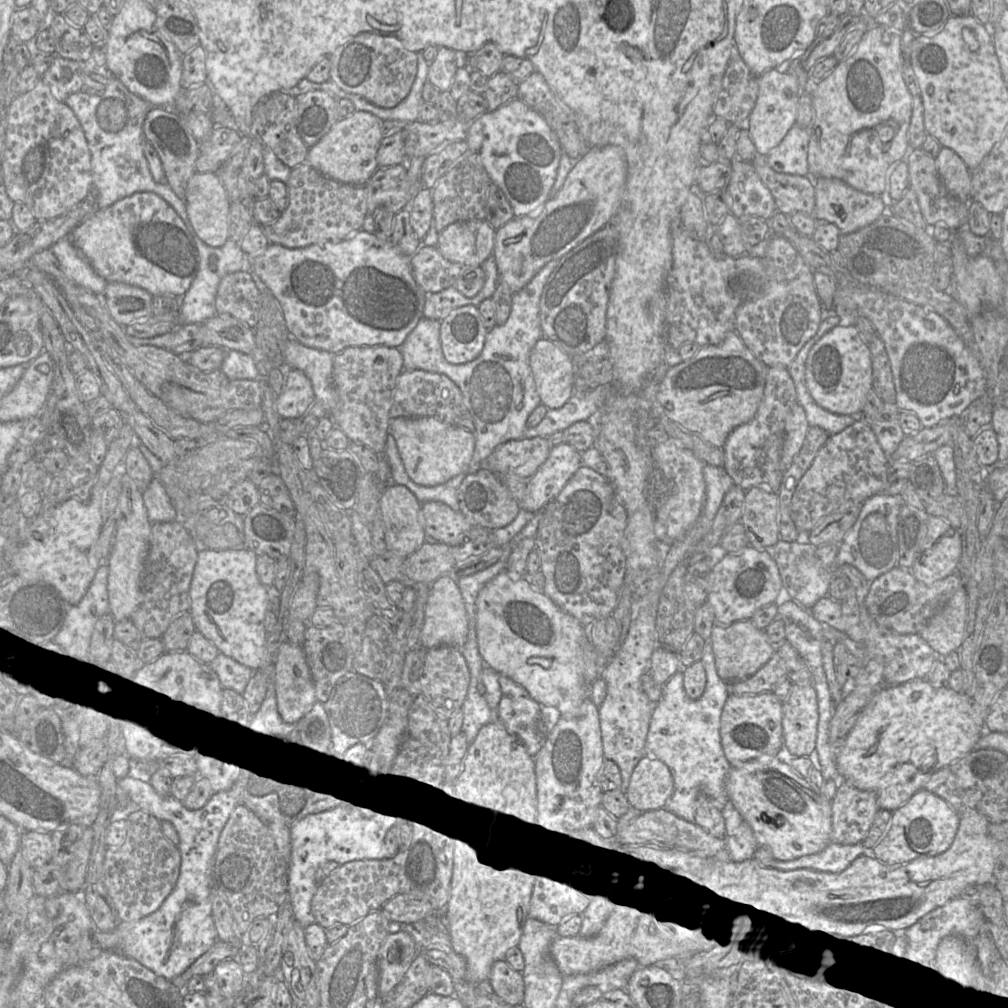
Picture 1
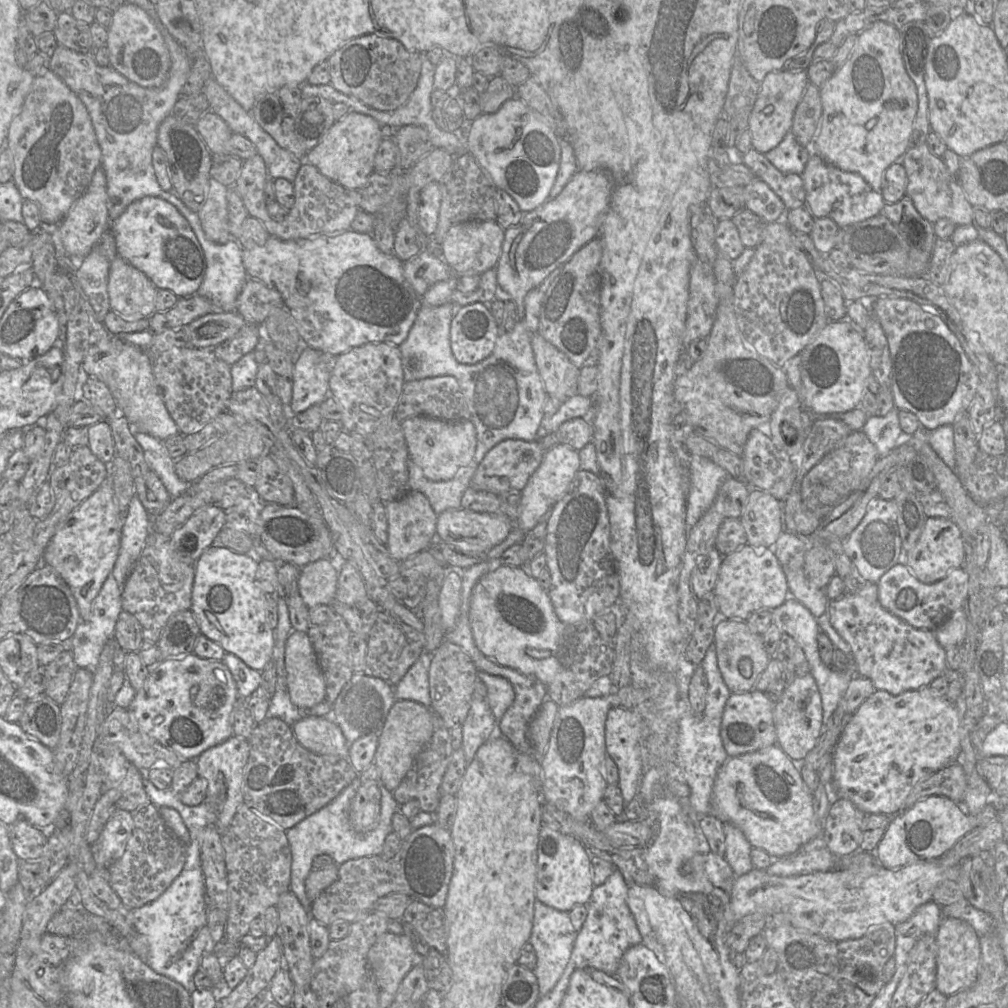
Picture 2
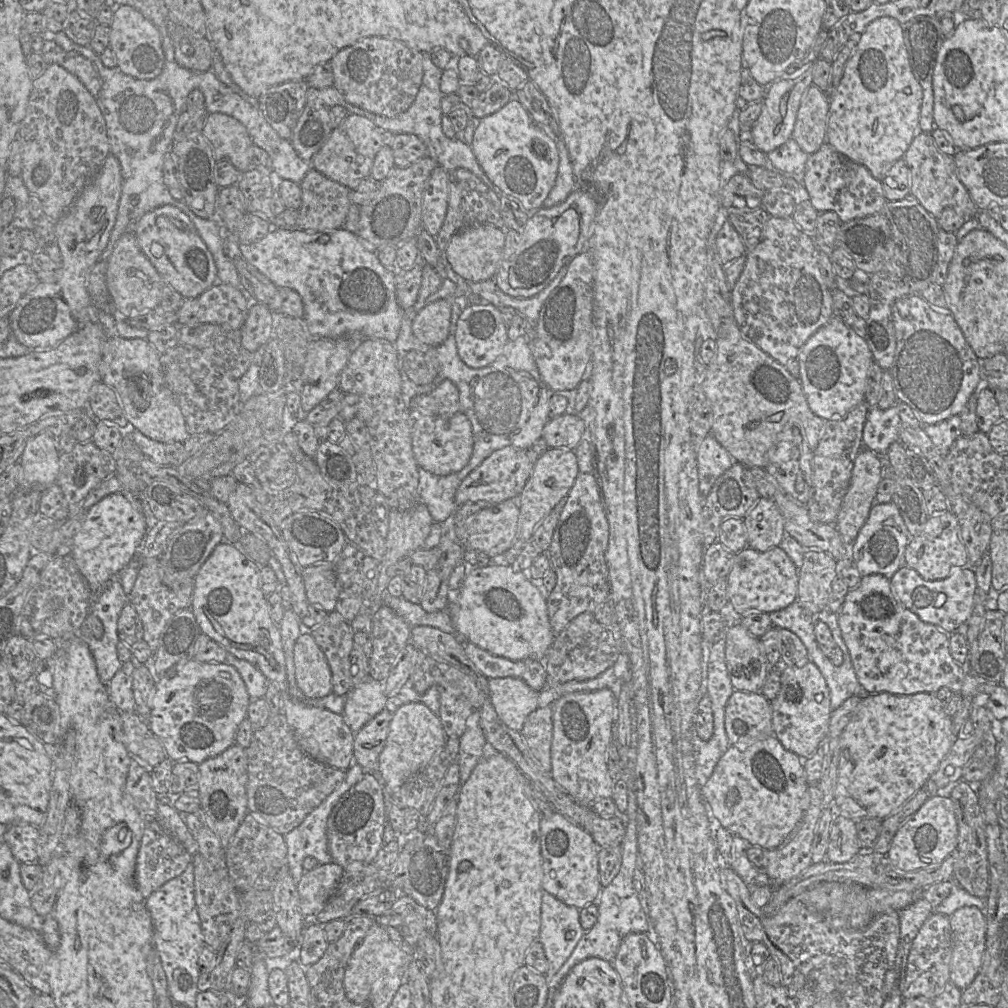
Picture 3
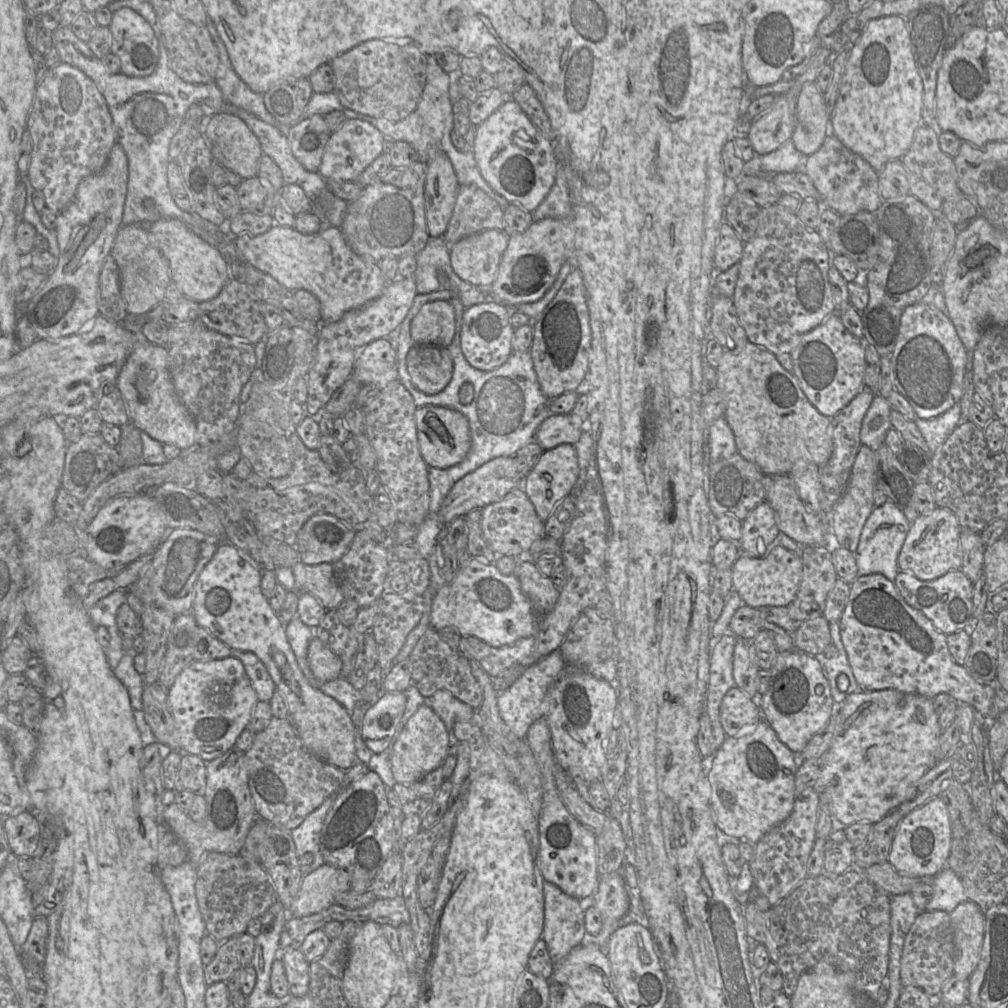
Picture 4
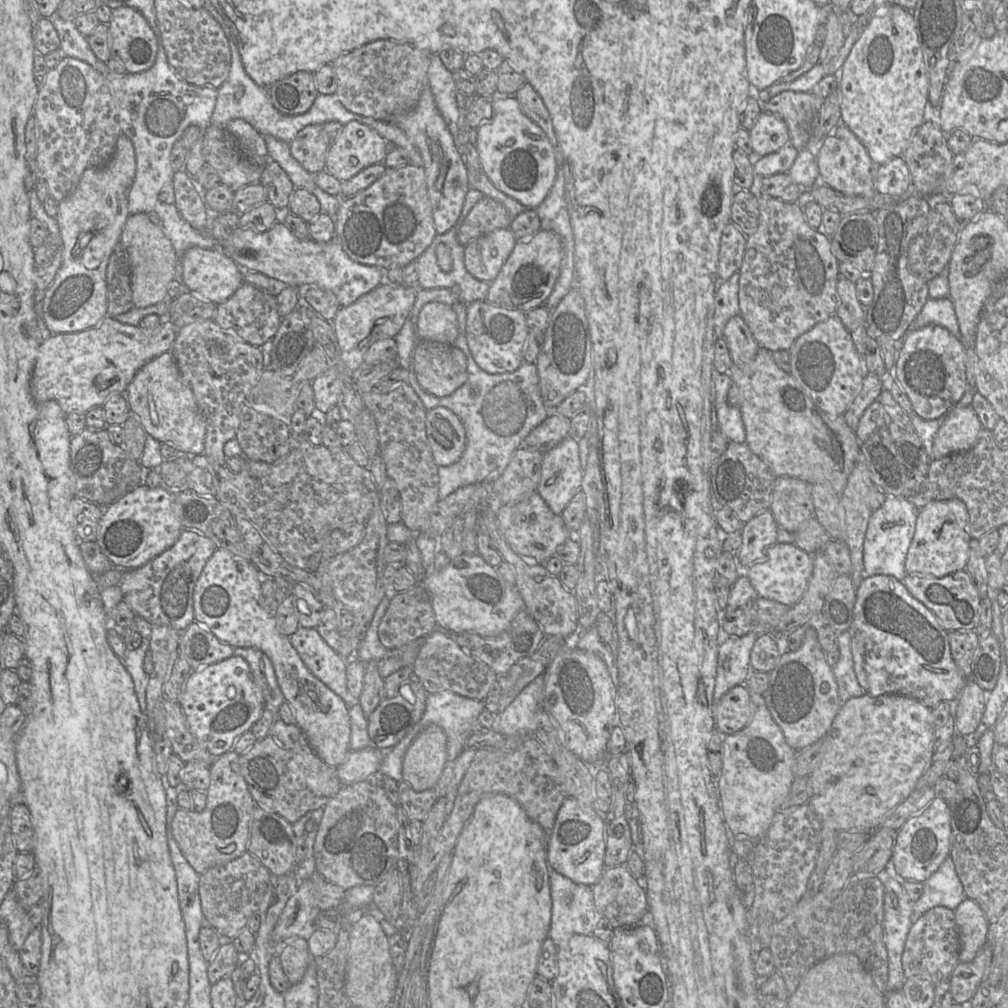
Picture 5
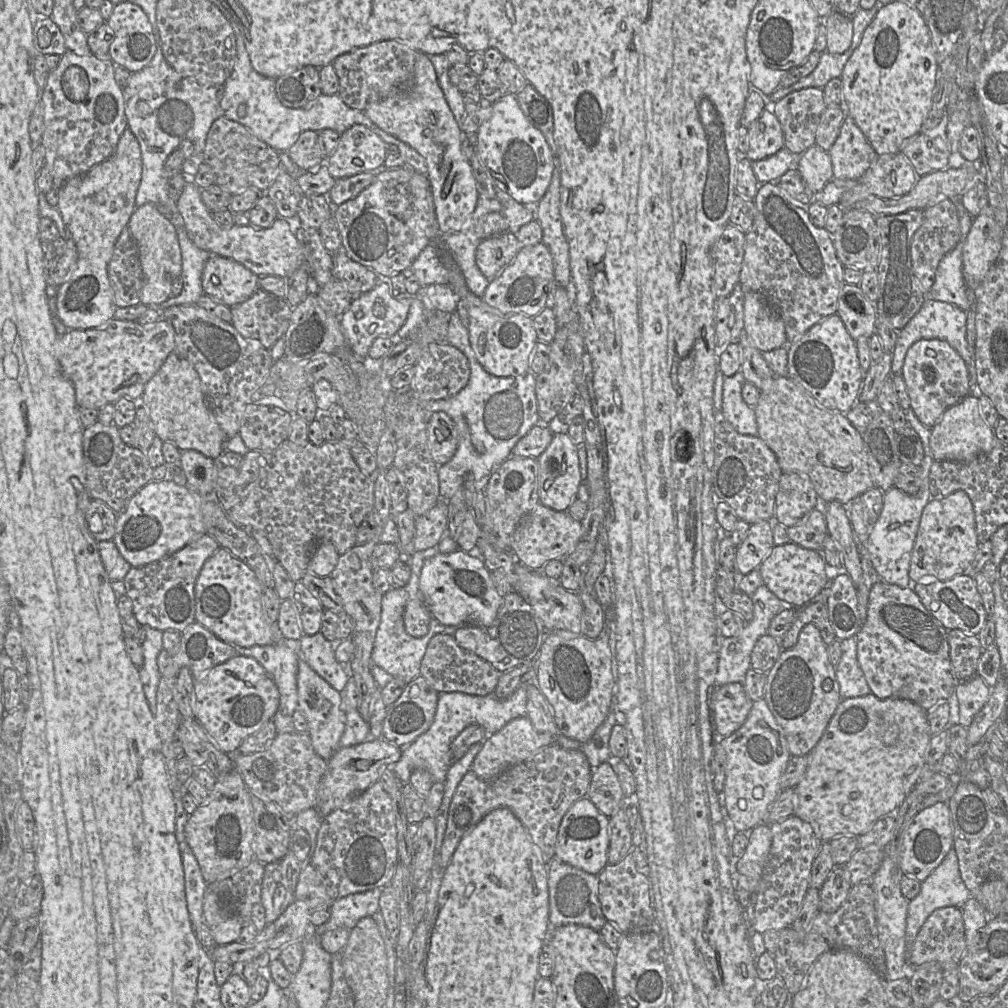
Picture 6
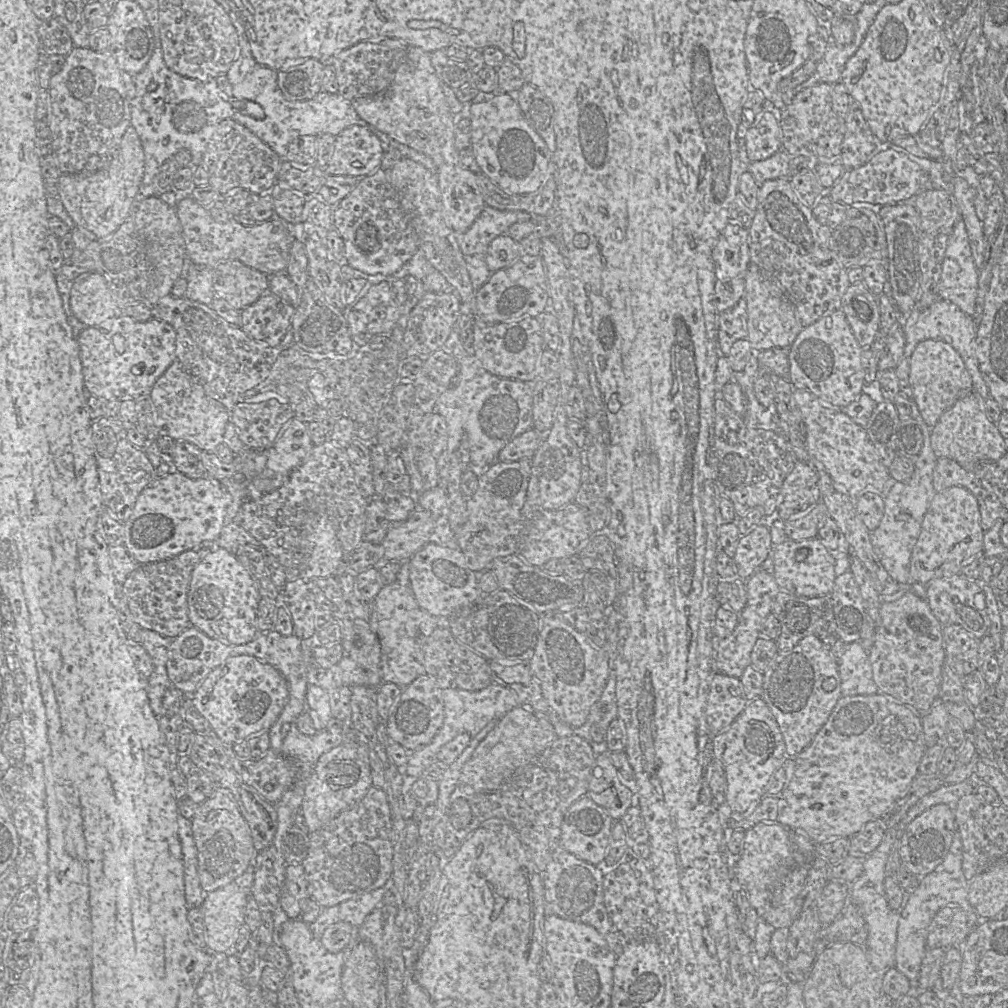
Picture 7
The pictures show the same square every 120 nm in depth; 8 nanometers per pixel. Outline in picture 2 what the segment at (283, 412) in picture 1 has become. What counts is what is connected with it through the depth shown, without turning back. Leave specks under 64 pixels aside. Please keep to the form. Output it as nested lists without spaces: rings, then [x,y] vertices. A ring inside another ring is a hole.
[[[311,347],[303,350],[293,367],[289,414],[298,414],[320,404],[329,395],[329,379],[336,357]]]

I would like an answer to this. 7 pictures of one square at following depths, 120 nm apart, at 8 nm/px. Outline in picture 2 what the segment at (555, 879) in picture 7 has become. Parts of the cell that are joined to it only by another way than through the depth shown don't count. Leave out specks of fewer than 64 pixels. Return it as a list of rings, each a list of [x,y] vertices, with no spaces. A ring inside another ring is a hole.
[[[539,900],[534,902],[534,917],[529,943],[534,947],[537,962],[533,970],[539,986],[539,997],[547,995],[556,985],[570,959],[577,931],[568,912],[556,910]]]

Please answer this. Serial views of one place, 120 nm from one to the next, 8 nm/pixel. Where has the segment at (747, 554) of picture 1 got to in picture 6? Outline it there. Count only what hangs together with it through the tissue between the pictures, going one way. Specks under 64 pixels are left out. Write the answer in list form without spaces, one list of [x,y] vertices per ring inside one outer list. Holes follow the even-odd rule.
[[[793,542],[783,545],[775,545],[770,554],[762,561],[758,570],[761,574],[763,584],[774,593],[780,600],[787,602],[791,607],[801,608],[816,598],[823,597],[825,601],[825,590],[830,583],[826,574],[826,562],[821,551],[807,549]]]

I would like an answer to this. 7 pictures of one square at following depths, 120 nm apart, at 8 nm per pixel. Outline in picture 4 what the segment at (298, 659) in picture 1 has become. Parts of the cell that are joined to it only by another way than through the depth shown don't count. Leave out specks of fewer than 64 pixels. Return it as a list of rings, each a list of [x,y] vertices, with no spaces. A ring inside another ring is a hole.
[[[314,637],[309,643],[307,662],[313,676],[321,682],[328,682],[340,676],[341,659],[318,637]]]

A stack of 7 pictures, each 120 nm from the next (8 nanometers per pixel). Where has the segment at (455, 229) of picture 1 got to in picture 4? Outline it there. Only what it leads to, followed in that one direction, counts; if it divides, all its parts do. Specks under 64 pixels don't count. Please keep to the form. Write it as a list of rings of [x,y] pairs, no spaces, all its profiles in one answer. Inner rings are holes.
[[[489,229],[456,242],[449,251],[455,273],[479,288],[490,288],[509,242],[504,230]]]

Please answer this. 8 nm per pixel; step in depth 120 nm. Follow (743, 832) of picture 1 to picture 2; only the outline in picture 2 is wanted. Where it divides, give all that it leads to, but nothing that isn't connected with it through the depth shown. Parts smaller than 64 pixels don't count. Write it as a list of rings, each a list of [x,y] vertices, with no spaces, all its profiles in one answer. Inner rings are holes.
[[[724,822],[723,830],[726,844],[725,860],[736,876],[748,873],[754,868],[750,858],[752,846],[743,832],[733,823]]]

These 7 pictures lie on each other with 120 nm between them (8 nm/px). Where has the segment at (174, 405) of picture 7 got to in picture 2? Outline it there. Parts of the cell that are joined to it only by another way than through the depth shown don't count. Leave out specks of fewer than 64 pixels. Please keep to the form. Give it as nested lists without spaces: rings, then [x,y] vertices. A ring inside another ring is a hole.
[[[109,334],[109,338],[100,338],[88,348],[82,369],[87,375],[107,385],[117,402],[119,412],[123,413],[134,431],[161,441],[180,433],[165,406],[161,389],[154,378],[153,360],[146,350],[123,341],[119,336]]]

